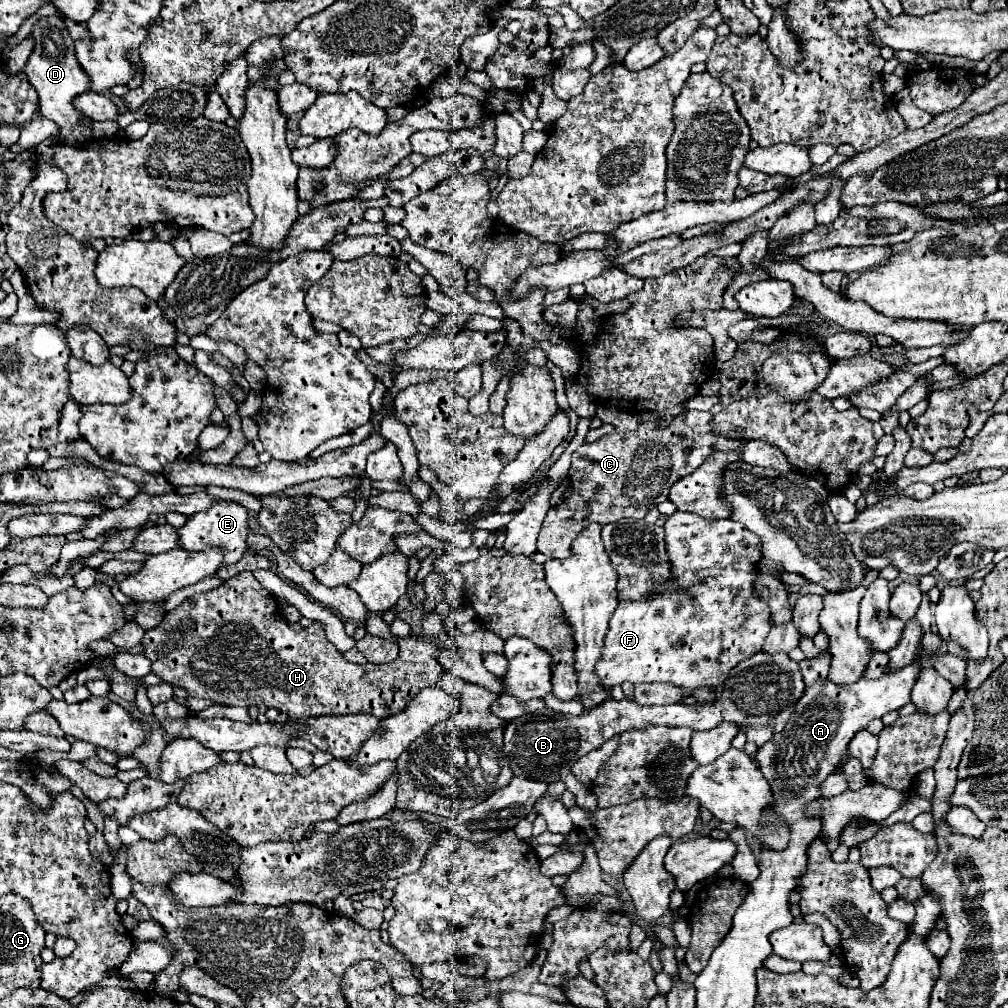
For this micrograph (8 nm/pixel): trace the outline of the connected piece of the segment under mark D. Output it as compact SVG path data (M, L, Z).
M60 15L42 17L40 23L32 29L32 35L36 39L36 47L34 47L34 53L30 55L24 71L26 71L32 87L38 91L40 113L60 127L60 143L64 143L64 145L90 143L92 121L82 111L76 111L76 107L72 103L72 99L76 99L76 95L82 95L84 91L88 91L88 75L84 75L84 69L80 67L80 63L76 59L74 43L66 31L64 21L60 19Z

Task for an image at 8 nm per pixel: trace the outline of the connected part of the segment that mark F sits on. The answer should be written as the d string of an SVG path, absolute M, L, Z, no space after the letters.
M676 511L674 515L670 515L664 523L666 529L666 551L668 551L668 559L672 561L672 585L668 589L658 591L656 595L650 595L648 599L642 601L620 601L618 609L614 613L614 617L610 619L610 629L608 635L604 639L604 651L602 651L602 661L598 661L596 665L596 673L600 677L600 683L606 687L614 687L620 685L624 681L630 683L672 683L676 687L680 687L682 691L690 693L694 689L714 689L718 685L724 683L724 679L728 677L730 669L740 663L742 659L748 659L750 655L754 655L756 651L762 649L762 643L770 631L770 611L768 605L764 601L760 601L758 597L754 597L754 579L756 579L756 565L762 559L762 547L760 547L760 539L748 531L742 523L736 523L732 519L704 519L700 515L690 515L684 511Z

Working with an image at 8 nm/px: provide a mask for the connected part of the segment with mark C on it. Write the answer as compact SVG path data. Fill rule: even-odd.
M686 411L676 417L666 415L658 421L640 423L636 431L618 431L578 447L572 453L572 467L568 473L570 497L560 505L550 507L538 535L538 553L566 559L572 555L572 541L588 521L606 525L622 517L642 519L652 507L668 499L668 491L678 479L696 471L716 451L738 451L740 459L746 463L792 471L790 463L776 447L764 445L762 441L740 441L714 435L710 419L712 413L708 411Z

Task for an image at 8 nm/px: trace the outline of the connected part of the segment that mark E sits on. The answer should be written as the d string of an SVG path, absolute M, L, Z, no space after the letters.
M214 501L208 511L196 513L188 517L186 525L180 527L180 547L188 551L204 551L210 547L222 547L224 549L224 565L236 563L246 551L248 551L248 537L250 523L248 523L248 509L236 501Z

